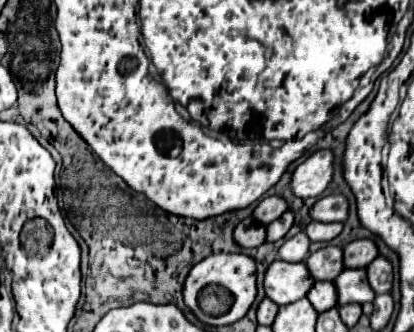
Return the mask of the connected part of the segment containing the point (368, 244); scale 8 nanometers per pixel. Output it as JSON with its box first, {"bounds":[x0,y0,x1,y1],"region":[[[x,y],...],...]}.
{"bounds":[343,238,379,268],"region":[[[361,238],[343,246],[343,254],[345,268],[367,268],[379,256],[379,250],[371,238]]]}

